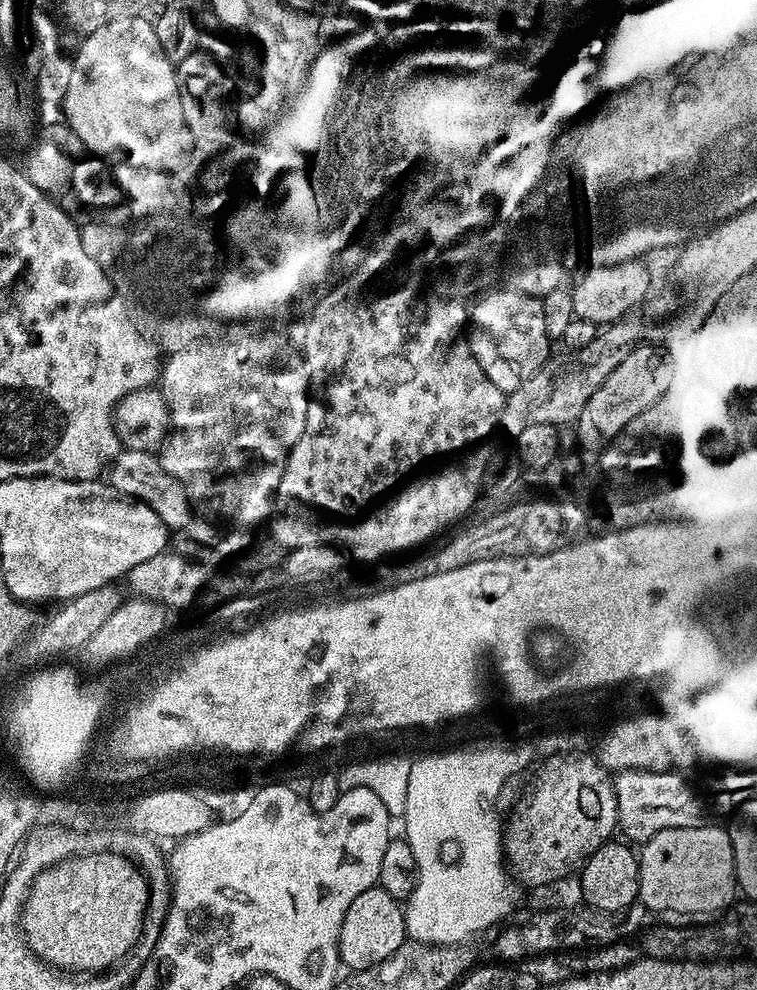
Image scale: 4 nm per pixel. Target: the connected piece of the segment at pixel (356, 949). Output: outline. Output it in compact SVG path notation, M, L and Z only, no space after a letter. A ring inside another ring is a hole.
M377 886L370 890L362 890L362 894L358 894L354 902L350 902L350 910L346 910L346 918L342 918L336 949L341 965L345 969L348 967L348 970L357 970L389 959L405 940L404 910L401 901Z

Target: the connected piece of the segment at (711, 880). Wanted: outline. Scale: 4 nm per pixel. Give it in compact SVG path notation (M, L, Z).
M709 822L693 828L671 828L643 841L638 852L639 903L652 912L716 912L727 909L738 885L727 831Z

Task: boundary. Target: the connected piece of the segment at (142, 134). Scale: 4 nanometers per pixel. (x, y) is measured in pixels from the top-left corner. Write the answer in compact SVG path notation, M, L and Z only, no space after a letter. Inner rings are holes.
M141 14L118 18L118 22L106 22L106 26L80 41L72 56L74 71L62 105L63 119L88 152L97 157L120 156L116 158L125 164L175 173L176 167L194 147L194 141L186 126L186 118L182 118L182 104L178 102L176 65L166 58L162 45L158 43L155 23L148 18Z

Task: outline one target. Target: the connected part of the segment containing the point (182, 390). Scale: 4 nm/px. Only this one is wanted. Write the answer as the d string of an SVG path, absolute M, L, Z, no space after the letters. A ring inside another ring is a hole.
M224 322L219 325L218 331L213 335L213 340L205 340L205 338L199 338L196 341L192 341L189 346L183 348L183 350L178 350L177 353L169 355L167 359L163 361L162 367L160 369L160 378L158 381L158 387L160 393L164 395L164 402L168 407L168 423L170 425L171 431L169 431L163 445L162 453L159 457L160 465L166 470L166 474L170 474L176 479L177 482L184 487L184 491L188 494L189 501L196 502L196 500L201 500L204 504L209 504L212 508L217 508L222 515L225 516L225 521L231 522L236 526L252 526L248 524L260 524L269 519L270 513L272 511L272 505L274 503L274 497L276 494L276 487L278 482L282 478L282 470L284 469L284 460L290 454L290 450L294 446L294 442L298 442L298 434L302 434L302 426L304 425L304 415L306 414L306 406L308 405L308 371L304 365L303 355L293 345L290 343L288 337L279 332L259 332L256 328L251 328L251 323L248 322Z

